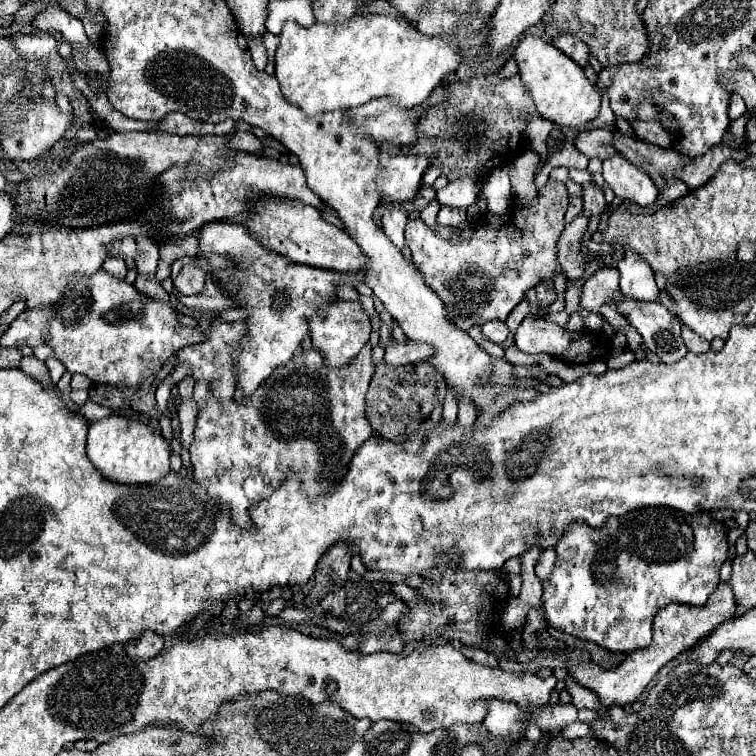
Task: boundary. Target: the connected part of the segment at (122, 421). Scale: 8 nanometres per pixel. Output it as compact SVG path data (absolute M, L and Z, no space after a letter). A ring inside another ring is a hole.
M108 415L90 423L86 453L100 475L114 483L156 483L170 473L170 449L160 431L152 429L148 423L140 423L122 415Z

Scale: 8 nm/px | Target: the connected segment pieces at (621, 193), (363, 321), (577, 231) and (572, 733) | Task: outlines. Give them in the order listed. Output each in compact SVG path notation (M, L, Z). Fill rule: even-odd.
M618 153L604 161L604 179L616 197L628 199L642 207L652 205L658 197L658 189L650 175Z
M338 299L336 303L330 303L328 307L322 307L316 313L316 319L312 319L312 323L310 323L312 343L322 353L324 363L328 367L342 367L348 361L352 361L358 355L358 351L368 343L370 333L372 333L370 319L368 319L364 307L358 301Z
M578 215L572 223L566 225L558 239L558 265L568 279L580 279L584 273L586 257L582 255L582 235L586 233L588 217Z
M574 722L563 729L561 733L565 739L575 739L591 736L591 729L586 723Z

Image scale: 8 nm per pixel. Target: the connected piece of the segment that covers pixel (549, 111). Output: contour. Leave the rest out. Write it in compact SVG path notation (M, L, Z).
M524 35L514 49L514 59L518 63L522 83L530 91L530 97L534 99L534 105L544 119L554 121L556 125L562 127L576 127L592 121L598 115L600 109L598 91L586 79L582 67L576 65L572 59L568 59L554 45L544 43L540 37Z

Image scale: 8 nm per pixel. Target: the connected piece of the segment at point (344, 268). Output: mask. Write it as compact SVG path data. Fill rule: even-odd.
M286 199L260 203L260 207L256 207L256 211L250 211L250 217L244 223L244 227L248 227L250 233L256 235L256 239L260 239L260 243L264 247L286 255L292 263L314 265L314 267L332 269L332 271L340 271L340 273L364 271L364 267L368 263L368 257L352 241L352 237L346 231L342 231L340 227L326 223L316 207L292 203Z

